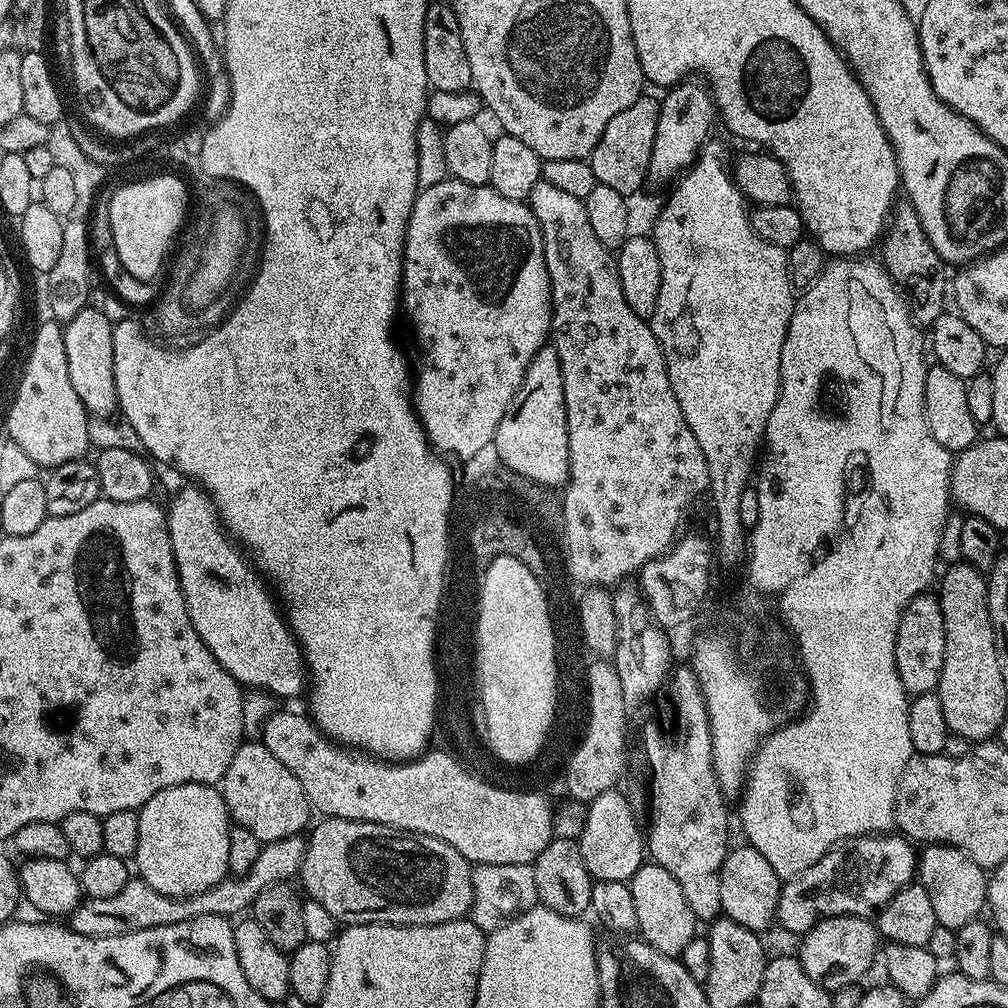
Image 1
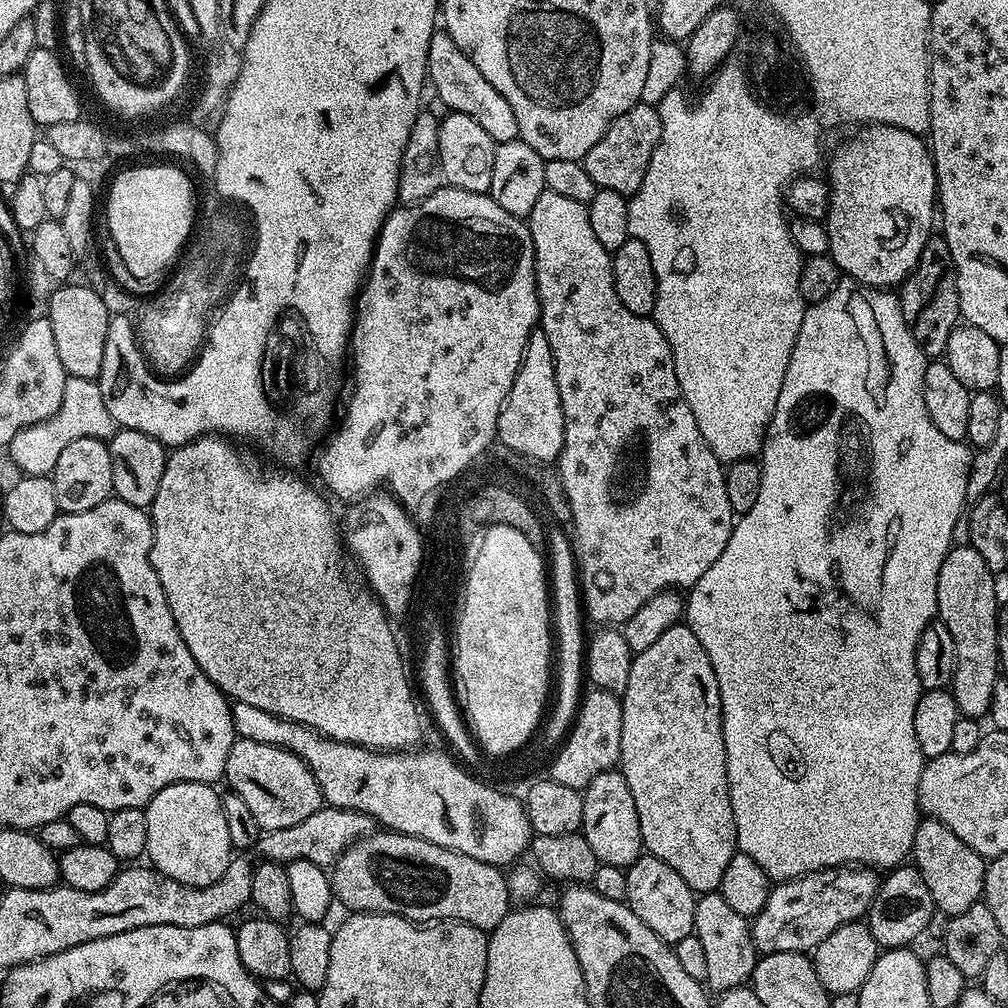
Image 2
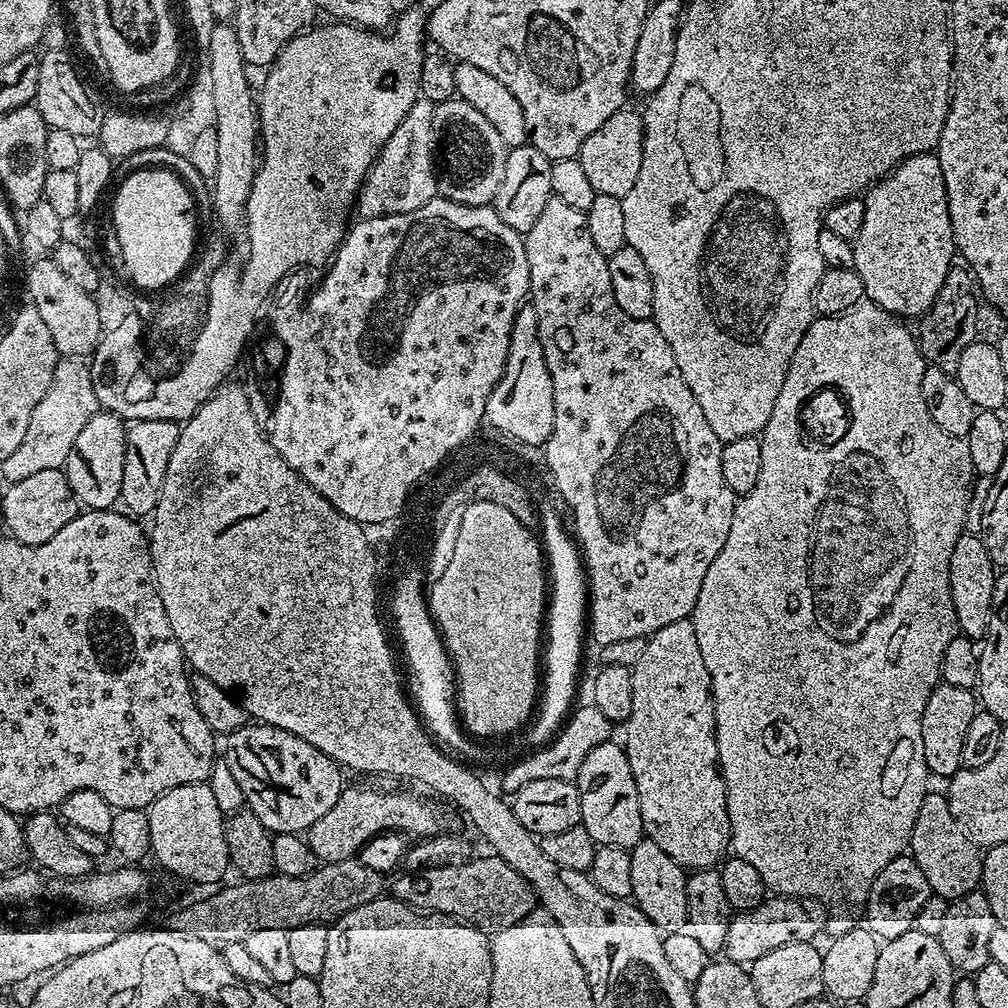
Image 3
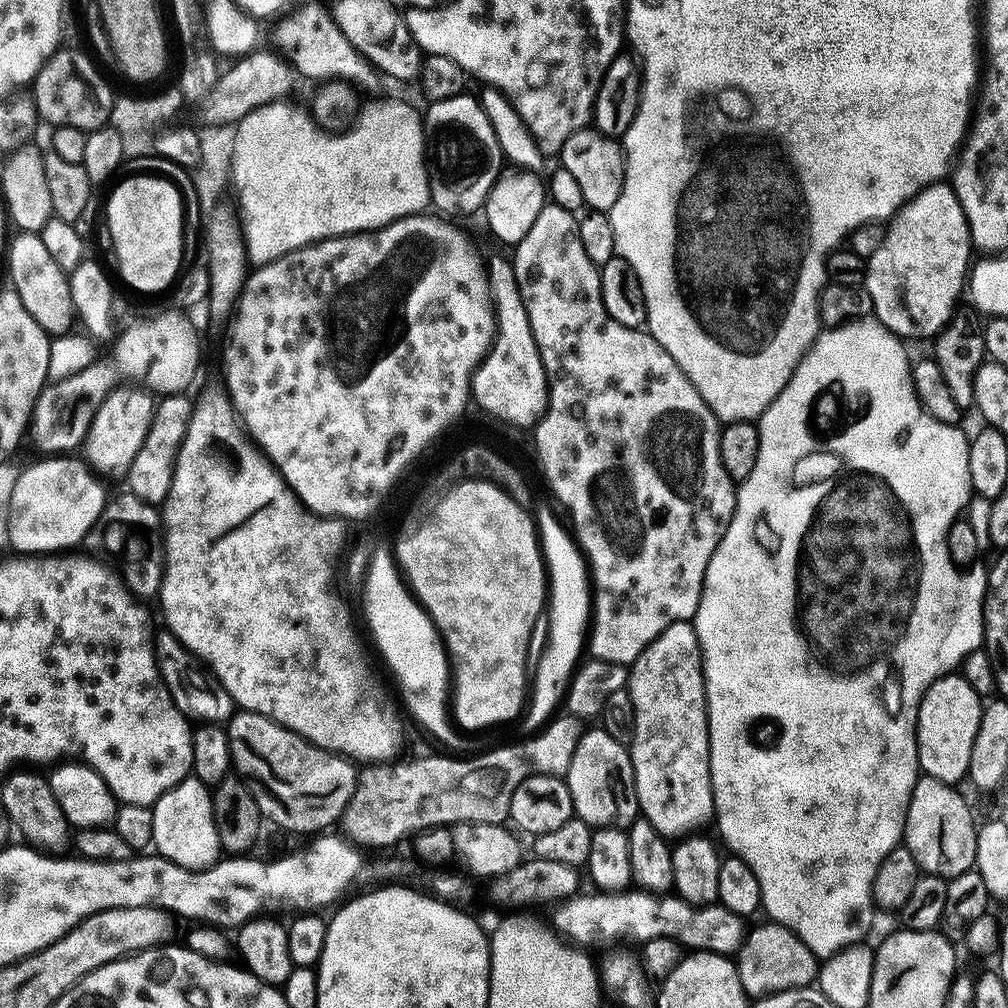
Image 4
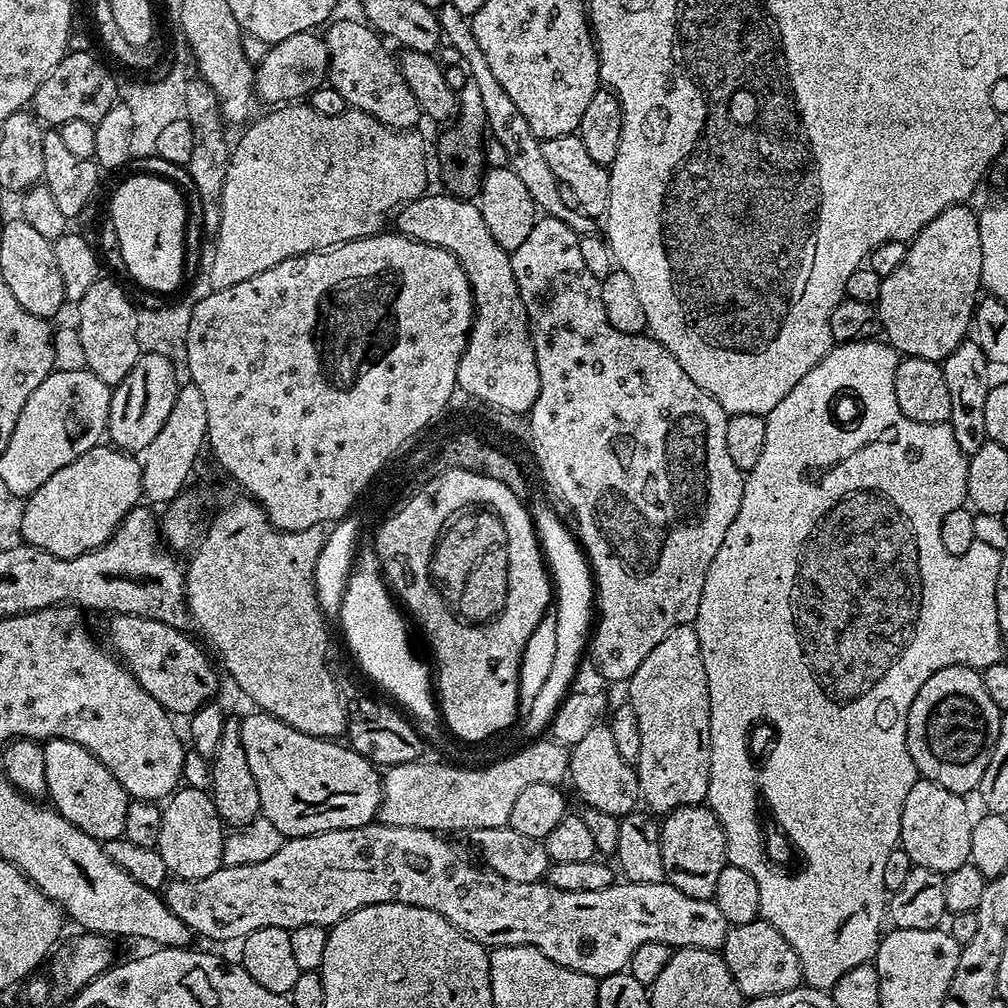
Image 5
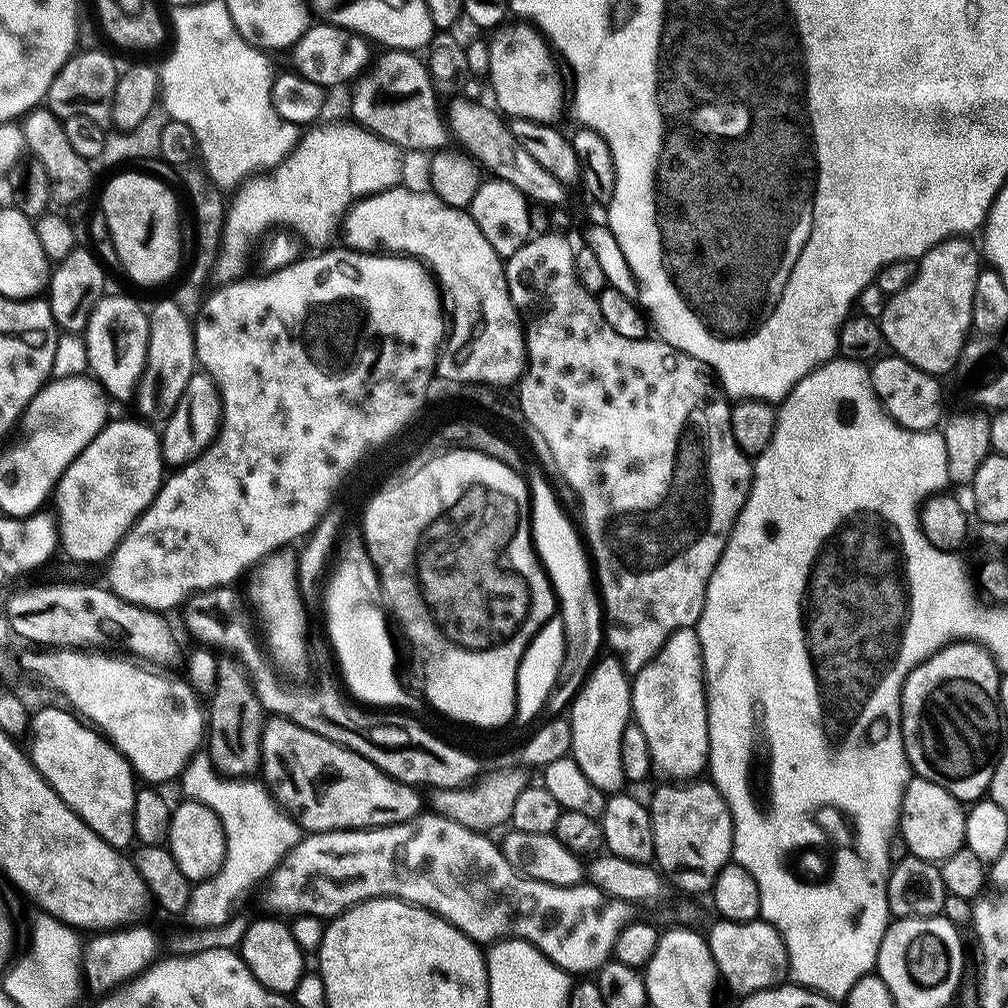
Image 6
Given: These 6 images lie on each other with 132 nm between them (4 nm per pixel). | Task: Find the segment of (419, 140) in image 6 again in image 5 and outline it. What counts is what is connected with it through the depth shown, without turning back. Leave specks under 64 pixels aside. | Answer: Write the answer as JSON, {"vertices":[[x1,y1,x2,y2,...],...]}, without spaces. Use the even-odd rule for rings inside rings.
{"vertices":[[340,20,334,24,326,32,329,71,342,70,331,77,331,87,340,93,351,109,368,113,390,128,408,130,415,127,420,115,419,106,401,74,395,55,392,56,384,46,380,34,367,23,359,24,356,20]]}

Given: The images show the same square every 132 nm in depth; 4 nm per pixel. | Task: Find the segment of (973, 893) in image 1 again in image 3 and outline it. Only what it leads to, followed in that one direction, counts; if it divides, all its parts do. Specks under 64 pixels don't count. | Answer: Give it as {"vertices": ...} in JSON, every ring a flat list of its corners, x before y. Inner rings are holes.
{"vertices":[[929,791,918,806,918,818,914,818,910,841,910,855,918,870,926,874,926,882,930,882,933,896,941,896,951,902,981,887,981,849,970,838,966,838,954,814,950,814,948,797,943,791]]}

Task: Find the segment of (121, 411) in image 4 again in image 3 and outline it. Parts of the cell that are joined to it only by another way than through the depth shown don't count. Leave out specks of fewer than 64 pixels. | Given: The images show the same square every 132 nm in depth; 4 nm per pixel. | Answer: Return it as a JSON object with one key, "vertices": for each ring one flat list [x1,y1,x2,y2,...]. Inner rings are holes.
{"vertices":[[115,412,94,414,86,427,74,438,68,460,62,469,77,501,88,510,108,510,120,499,122,466,126,466,126,424]]}

